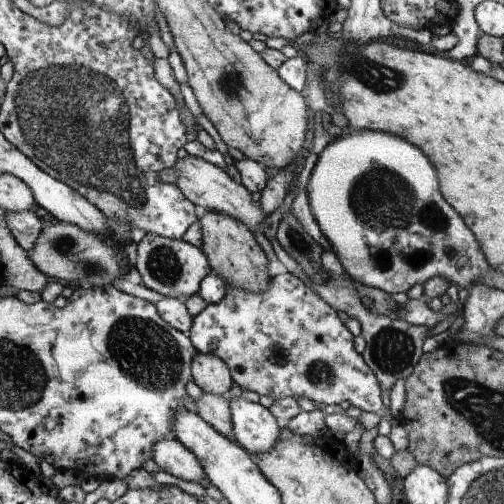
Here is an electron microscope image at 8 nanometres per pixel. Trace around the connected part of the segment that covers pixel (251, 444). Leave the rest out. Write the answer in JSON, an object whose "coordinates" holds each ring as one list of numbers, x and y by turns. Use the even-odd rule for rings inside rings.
{"coordinates":[[229,398,236,442,250,456,270,453,280,442,282,428,271,411,244,398]]}

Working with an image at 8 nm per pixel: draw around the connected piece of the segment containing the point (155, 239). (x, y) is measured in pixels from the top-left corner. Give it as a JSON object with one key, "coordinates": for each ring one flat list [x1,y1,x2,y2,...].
{"coordinates":[[147,234,137,244,137,261,134,267,142,276,144,285,164,297,192,297,198,293,200,282,211,273,210,260,202,248,193,246,183,239,170,239]]}

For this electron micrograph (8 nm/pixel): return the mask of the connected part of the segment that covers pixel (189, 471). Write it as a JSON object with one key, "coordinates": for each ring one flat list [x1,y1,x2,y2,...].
{"coordinates":[[178,439,159,441,153,449,153,460,165,473,184,481,199,483,206,476,199,458]]}

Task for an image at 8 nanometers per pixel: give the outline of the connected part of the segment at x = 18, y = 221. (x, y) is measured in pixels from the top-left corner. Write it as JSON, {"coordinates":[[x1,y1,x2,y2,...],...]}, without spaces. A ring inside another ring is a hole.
{"coordinates":[[37,209,19,212,8,211,5,214,5,220,15,242,26,252,32,250,44,229,40,212]]}

